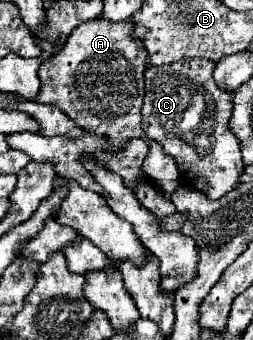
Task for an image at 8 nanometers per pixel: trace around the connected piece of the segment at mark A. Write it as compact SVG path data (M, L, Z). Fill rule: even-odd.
M93 18L81 22L61 52L47 58L39 68L41 90L35 102L59 106L77 126L93 134L103 134L111 140L111 148L119 150L129 138L143 138L149 144L149 154L143 164L143 172L157 182L157 186L171 194L179 186L177 164L171 156L159 150L159 144L145 138L141 128L141 104L143 104L143 72L147 66L147 50L143 42L133 38L135 22L113 22L107 18Z

